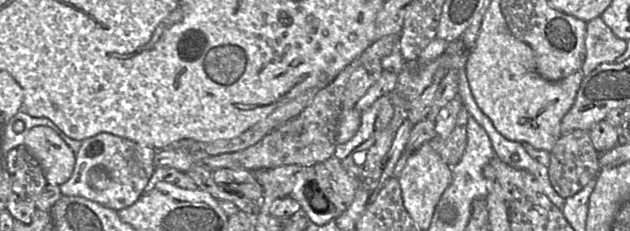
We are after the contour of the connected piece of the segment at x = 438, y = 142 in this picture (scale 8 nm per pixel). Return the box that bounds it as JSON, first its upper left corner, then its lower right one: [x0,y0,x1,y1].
[429,106,469,167]

